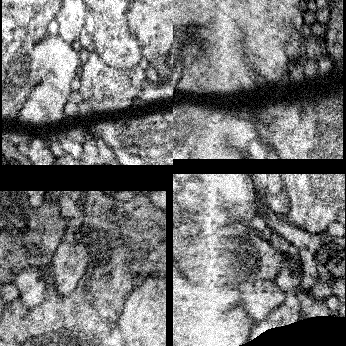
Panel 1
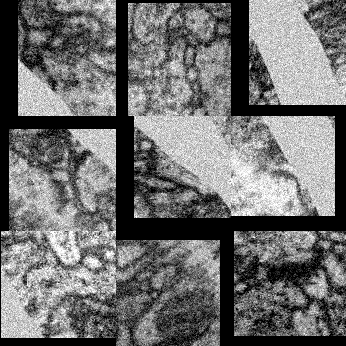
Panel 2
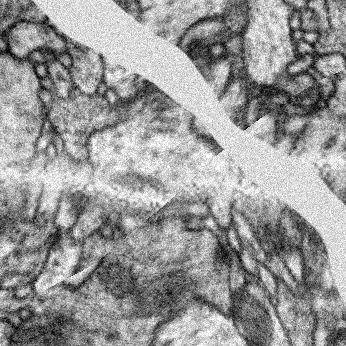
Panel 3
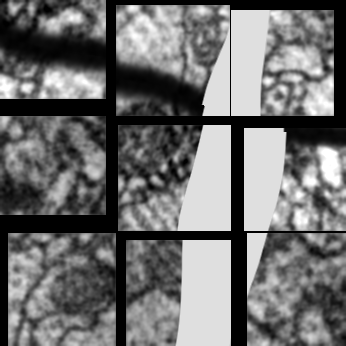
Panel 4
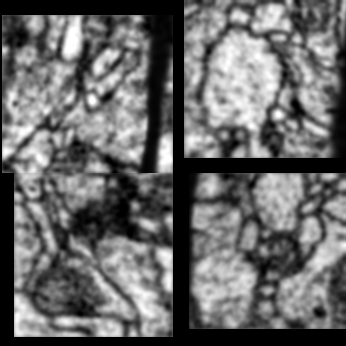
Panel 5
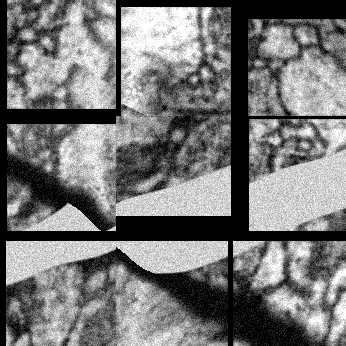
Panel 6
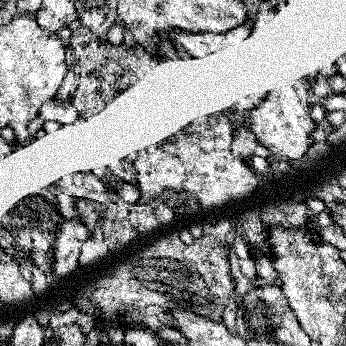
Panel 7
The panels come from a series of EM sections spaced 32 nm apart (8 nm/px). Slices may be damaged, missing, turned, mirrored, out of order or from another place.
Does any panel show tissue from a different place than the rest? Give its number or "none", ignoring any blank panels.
none

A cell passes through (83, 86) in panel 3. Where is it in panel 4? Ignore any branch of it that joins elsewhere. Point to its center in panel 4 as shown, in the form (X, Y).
(204, 34)

